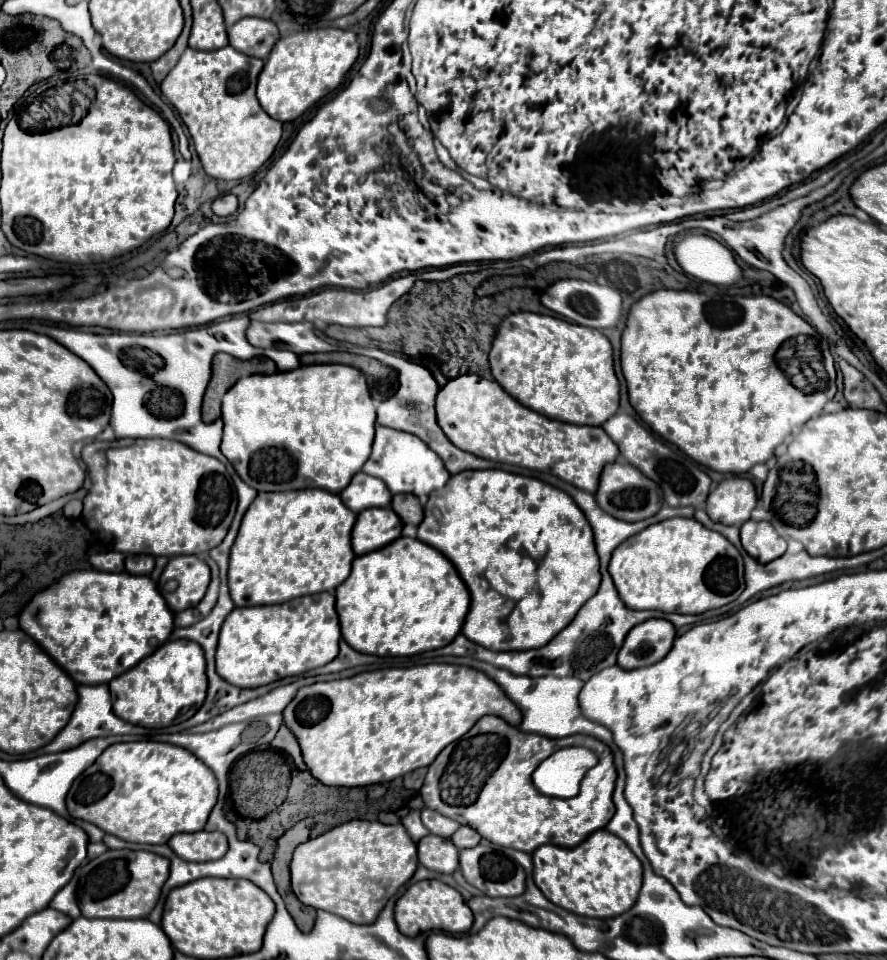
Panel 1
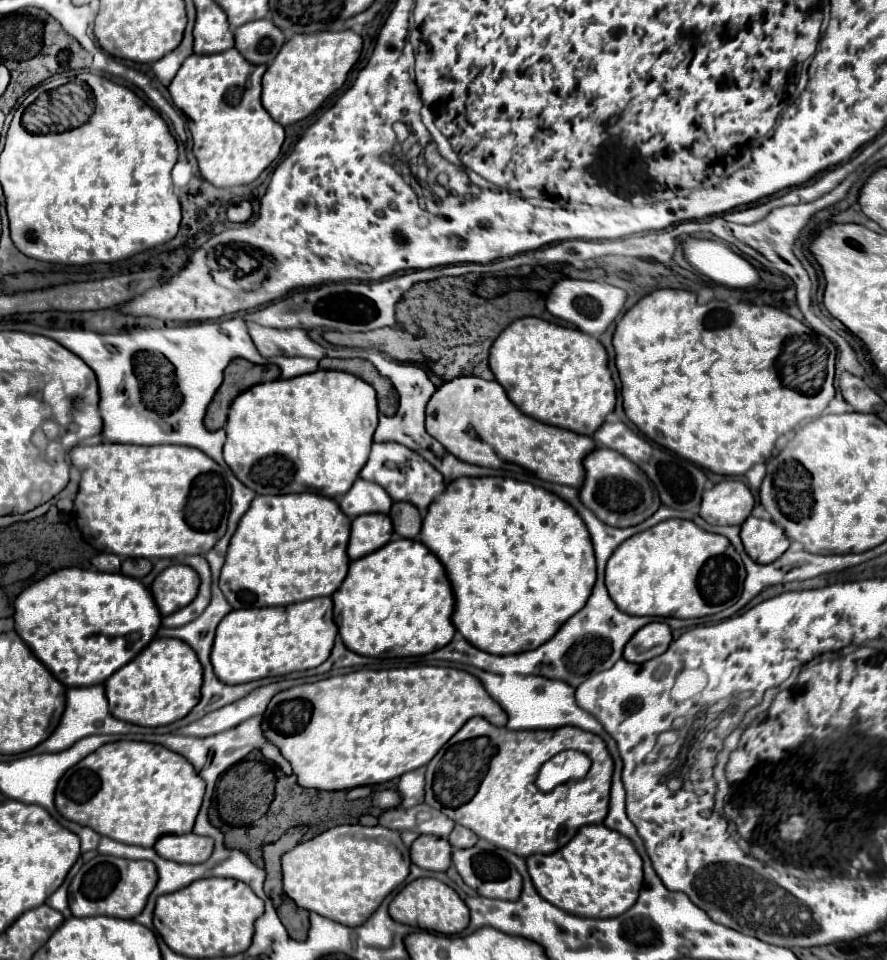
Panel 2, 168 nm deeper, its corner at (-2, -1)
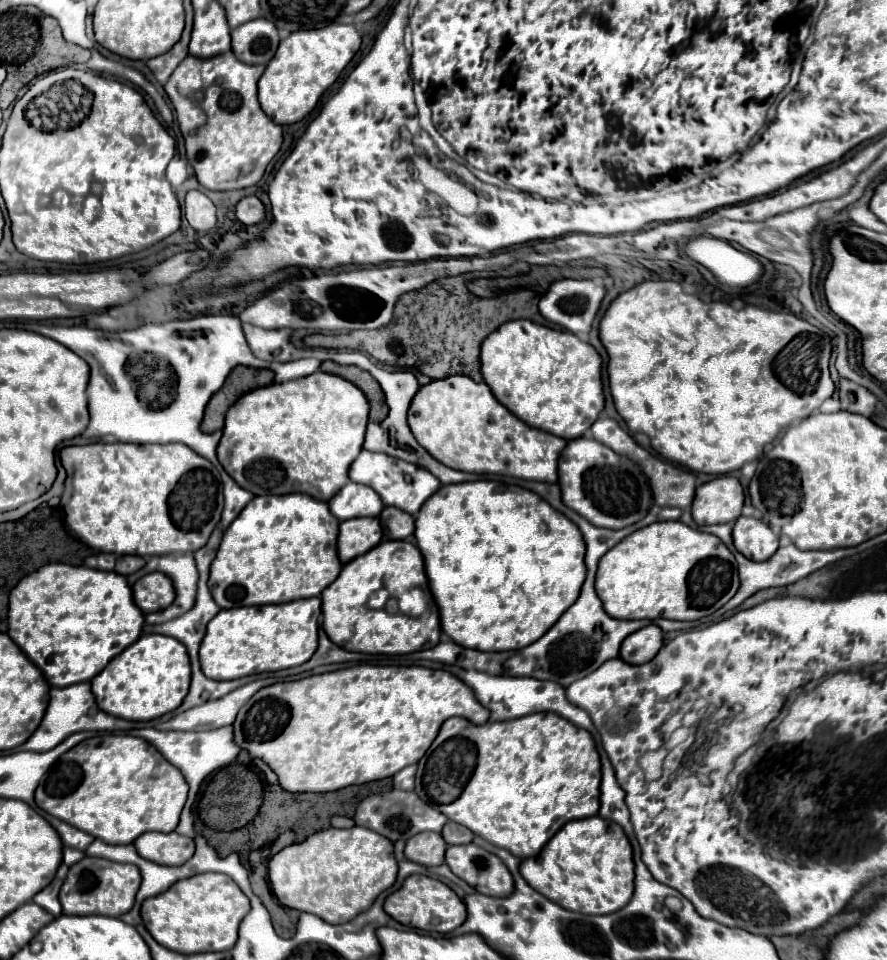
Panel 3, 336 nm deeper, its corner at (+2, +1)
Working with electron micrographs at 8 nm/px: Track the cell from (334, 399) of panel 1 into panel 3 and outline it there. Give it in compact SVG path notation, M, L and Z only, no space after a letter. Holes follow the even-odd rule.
M316 371L288 383L272 383L240 397L226 413L226 425L218 443L218 461L224 471L252 495L306 493L318 501L330 501L348 483L348 467L362 451L368 423L368 399L350 381Z

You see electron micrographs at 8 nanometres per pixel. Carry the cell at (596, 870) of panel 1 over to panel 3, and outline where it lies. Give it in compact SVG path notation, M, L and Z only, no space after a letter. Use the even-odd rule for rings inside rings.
M598 815L568 821L540 851L540 855L520 863L524 881L562 905L564 909L584 915L608 915L622 909L634 891L632 845L622 827Z

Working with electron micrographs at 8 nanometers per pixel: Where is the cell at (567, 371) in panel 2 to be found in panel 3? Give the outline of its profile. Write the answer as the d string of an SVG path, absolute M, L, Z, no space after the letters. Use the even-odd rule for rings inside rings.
M518 319L500 325L494 333L490 333L482 343L482 377L490 387L494 397L518 419L526 425L562 437L566 441L578 439L586 429L598 419L604 409L604 393L602 393L602 359L596 349L584 341L580 341L570 331L550 329L528 319Z

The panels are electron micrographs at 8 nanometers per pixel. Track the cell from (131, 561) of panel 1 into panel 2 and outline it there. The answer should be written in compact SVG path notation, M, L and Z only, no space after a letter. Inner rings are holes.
M124 559L122 561L122 573L128 577L142 579L152 571L152 563L148 559Z

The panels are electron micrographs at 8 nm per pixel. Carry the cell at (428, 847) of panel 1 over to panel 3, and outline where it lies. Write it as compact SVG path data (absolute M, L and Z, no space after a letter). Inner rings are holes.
M418 833L406 841L404 855L406 859L418 863L418 865L442 865L444 863L444 853L446 853L446 841L442 839L440 833Z

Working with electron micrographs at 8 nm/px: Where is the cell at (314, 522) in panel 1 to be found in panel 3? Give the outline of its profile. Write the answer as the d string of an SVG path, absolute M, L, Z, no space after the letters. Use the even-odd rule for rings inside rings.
M302 493L254 497L244 511L232 521L222 537L222 545L210 565L208 589L220 609L242 605L288 603L304 597L318 597L340 573L342 563L336 553L338 519L328 511L328 505Z

